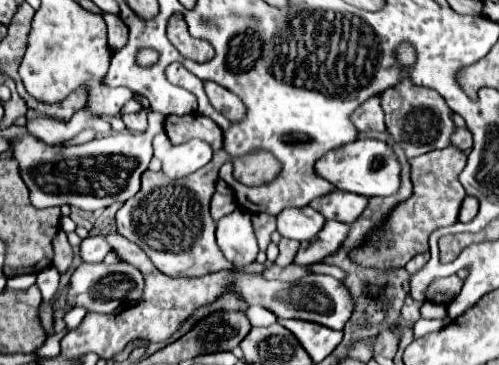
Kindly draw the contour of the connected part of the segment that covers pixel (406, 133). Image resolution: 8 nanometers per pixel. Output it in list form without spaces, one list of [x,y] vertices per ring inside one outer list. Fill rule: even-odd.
[[[399,82],[397,86],[385,90],[381,94],[381,106],[385,110],[385,124],[387,132],[405,148],[405,154],[409,158],[415,158],[419,154],[427,154],[431,150],[441,150],[447,144],[451,146],[451,134],[455,132],[453,122],[453,110],[447,106],[441,94],[437,94],[431,88],[419,88],[413,82]]]

